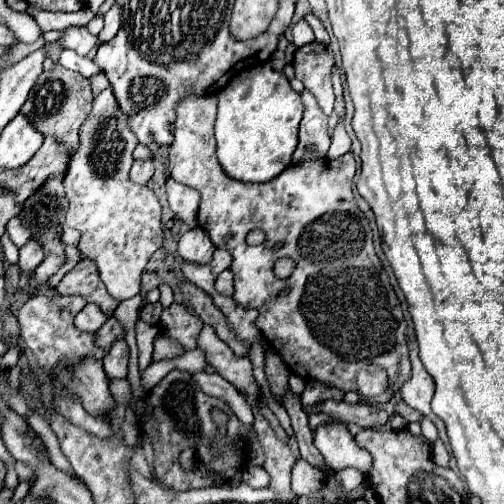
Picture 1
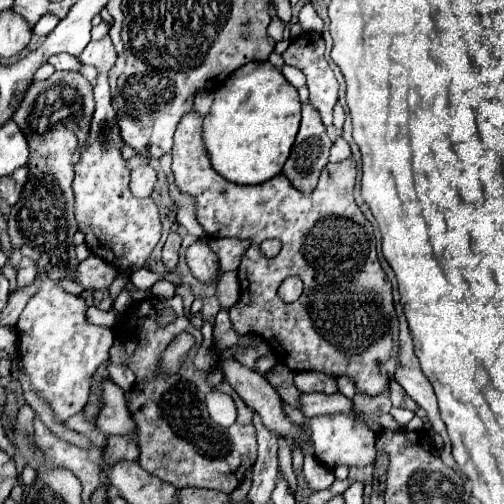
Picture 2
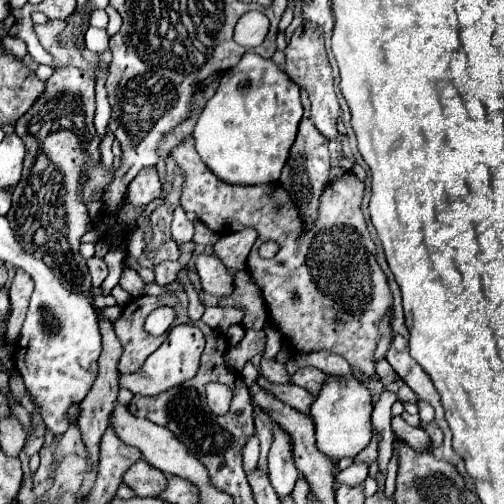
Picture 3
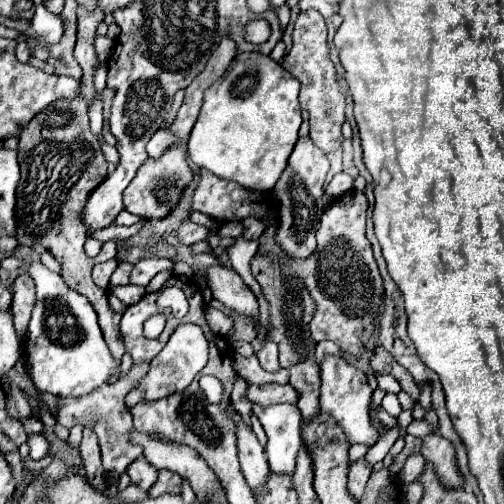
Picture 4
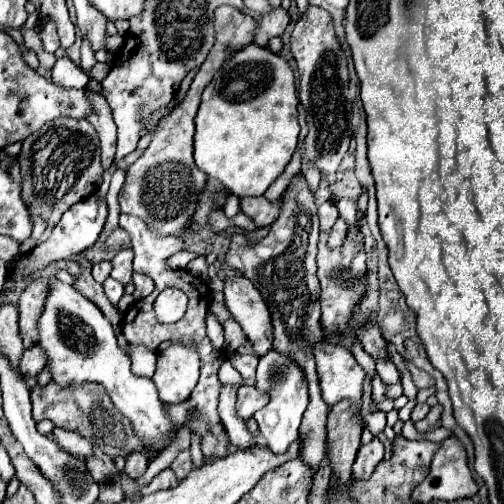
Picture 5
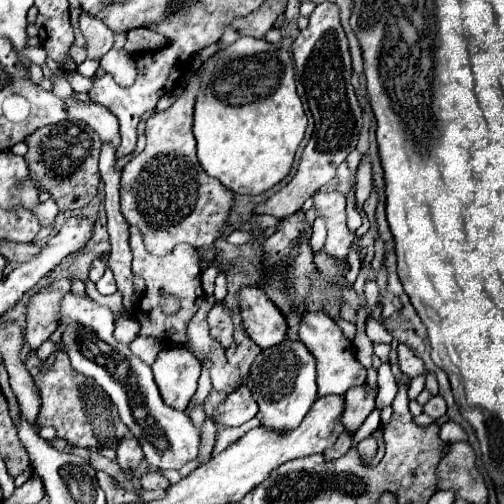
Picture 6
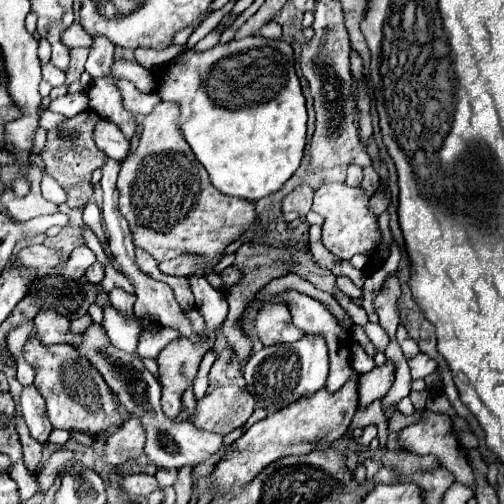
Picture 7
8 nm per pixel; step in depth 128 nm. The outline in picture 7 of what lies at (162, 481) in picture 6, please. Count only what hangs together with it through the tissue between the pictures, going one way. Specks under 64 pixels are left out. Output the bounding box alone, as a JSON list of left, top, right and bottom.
[122,474,158,498]

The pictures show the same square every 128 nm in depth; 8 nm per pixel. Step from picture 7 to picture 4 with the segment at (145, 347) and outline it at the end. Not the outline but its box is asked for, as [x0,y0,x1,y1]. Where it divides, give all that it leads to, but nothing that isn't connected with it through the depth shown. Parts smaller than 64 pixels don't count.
[56,364,148,474]

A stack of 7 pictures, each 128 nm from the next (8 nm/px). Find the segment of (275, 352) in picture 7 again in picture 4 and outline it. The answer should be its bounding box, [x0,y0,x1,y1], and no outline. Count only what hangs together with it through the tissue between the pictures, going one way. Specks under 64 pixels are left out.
[252,404,300,476]

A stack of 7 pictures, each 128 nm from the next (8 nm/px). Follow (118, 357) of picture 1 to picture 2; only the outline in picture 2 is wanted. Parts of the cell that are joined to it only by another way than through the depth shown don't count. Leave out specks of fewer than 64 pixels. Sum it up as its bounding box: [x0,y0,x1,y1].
[108,362,134,390]

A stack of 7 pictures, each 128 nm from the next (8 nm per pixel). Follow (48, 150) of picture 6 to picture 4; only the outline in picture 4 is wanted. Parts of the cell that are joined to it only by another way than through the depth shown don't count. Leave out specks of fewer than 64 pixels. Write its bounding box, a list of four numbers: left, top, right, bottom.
[16,92,126,362]

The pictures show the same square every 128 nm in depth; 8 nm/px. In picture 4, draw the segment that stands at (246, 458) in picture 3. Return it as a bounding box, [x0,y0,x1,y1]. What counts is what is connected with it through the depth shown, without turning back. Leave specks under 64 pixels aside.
[231,376,253,425]

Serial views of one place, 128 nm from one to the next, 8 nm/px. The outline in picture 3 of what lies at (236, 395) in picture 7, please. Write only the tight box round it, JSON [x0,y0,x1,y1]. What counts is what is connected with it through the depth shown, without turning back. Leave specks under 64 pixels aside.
[258,376,316,414]

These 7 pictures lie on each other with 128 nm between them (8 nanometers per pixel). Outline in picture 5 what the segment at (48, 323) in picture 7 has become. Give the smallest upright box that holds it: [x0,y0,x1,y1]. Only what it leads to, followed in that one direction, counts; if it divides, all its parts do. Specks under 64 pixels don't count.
[18,278,48,348]

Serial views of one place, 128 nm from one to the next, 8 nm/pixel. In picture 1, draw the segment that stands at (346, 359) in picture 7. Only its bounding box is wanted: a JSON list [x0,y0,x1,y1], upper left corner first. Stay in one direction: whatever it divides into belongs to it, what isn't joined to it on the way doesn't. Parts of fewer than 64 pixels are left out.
[314,422,372,474]

